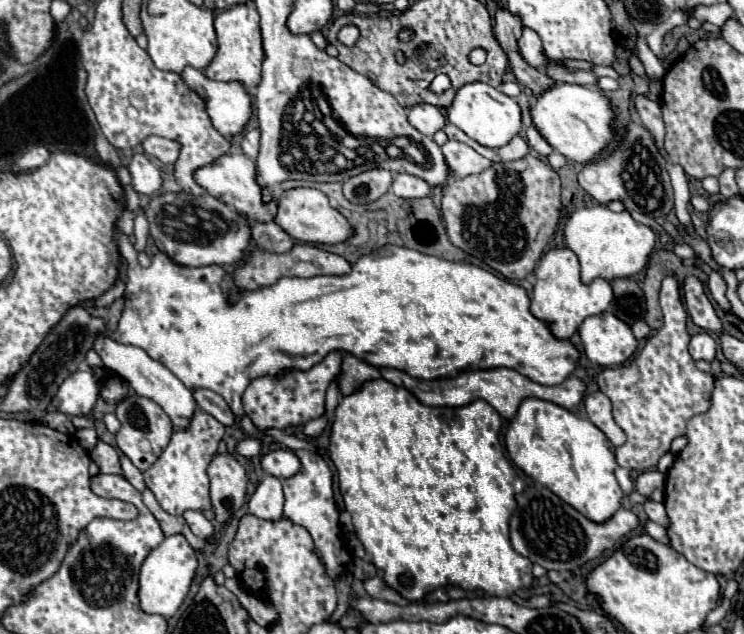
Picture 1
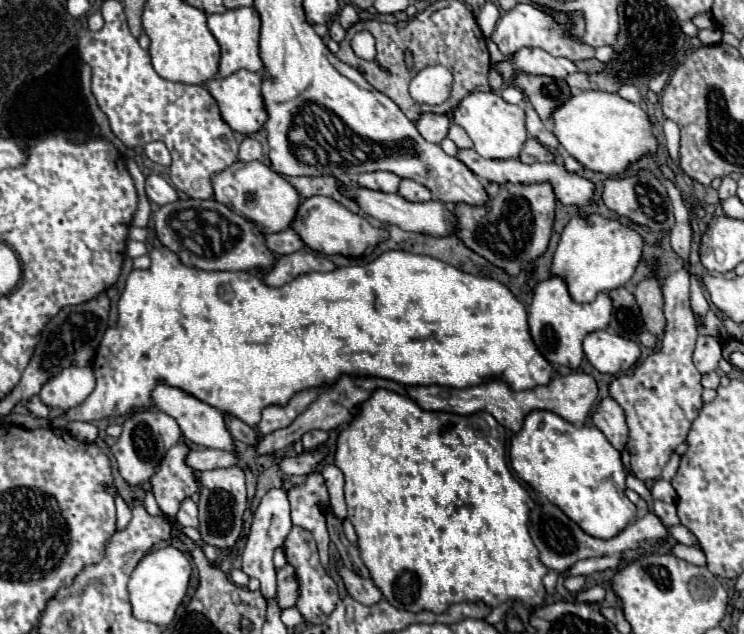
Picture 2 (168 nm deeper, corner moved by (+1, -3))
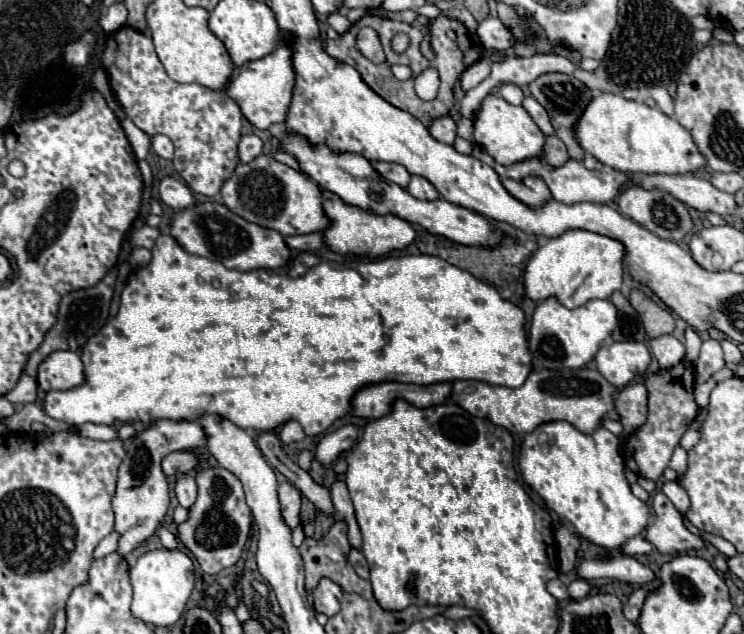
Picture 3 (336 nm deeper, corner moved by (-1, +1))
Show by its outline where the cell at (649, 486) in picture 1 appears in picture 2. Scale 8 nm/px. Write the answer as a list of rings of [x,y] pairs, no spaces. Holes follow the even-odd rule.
[[[656,480],[652,486],[652,498],[662,500],[662,502],[676,502],[676,490],[672,488],[670,482],[666,480]]]

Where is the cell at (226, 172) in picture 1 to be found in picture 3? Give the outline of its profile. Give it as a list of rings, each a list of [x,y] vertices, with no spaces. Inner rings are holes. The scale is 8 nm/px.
[[[264,154],[248,164],[238,164],[232,176],[222,184],[220,196],[222,202],[238,216],[244,216],[244,220],[272,228],[282,236],[322,232],[328,226],[328,218],[322,212],[320,186],[314,180],[308,180],[306,174]]]

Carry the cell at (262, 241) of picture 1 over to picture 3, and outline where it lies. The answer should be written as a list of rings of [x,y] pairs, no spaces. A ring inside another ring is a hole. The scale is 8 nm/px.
[[[312,232],[312,234],[298,234],[298,236],[286,236],[284,238],[288,248],[298,250],[298,252],[314,252],[322,246],[322,234]]]

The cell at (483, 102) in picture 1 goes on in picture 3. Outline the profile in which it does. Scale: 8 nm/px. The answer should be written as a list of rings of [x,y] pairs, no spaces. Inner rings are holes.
[[[488,94],[482,100],[480,110],[476,112],[476,118],[474,118],[474,142],[480,146],[484,144],[486,152],[498,164],[508,166],[508,164],[514,164],[514,162],[520,162],[532,156],[540,156],[544,134],[536,128],[536,124],[532,124],[532,118],[522,106],[508,104],[504,98]]]

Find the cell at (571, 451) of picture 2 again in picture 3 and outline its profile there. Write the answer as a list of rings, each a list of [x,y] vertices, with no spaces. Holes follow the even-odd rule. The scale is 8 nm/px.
[[[564,420],[544,422],[526,434],[518,466],[523,482],[542,496],[548,508],[566,518],[582,538],[602,548],[618,548],[646,528],[650,514],[646,502],[630,492],[620,447],[620,438],[606,428],[582,434]]]

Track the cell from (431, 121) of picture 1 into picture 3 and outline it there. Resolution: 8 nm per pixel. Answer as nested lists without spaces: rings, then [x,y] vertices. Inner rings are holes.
[[[440,116],[430,124],[430,134],[444,144],[452,144],[456,138],[456,124],[452,120],[452,116]]]

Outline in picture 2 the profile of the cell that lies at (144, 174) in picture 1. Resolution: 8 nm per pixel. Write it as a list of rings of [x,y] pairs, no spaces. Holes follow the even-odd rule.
[[[152,174],[152,176],[146,178],[146,194],[158,206],[172,204],[174,200],[178,200],[176,188],[170,182],[166,182],[162,176],[158,176],[158,174]]]

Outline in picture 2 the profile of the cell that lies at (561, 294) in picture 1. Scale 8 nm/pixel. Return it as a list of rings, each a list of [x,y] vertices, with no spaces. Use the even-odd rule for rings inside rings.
[[[552,276],[536,286],[532,304],[528,308],[528,326],[538,352],[554,366],[566,366],[576,370],[584,358],[582,340],[596,330],[604,330],[611,320],[613,312],[612,301],[606,294],[598,294],[598,298],[590,304],[576,304],[562,278]]]

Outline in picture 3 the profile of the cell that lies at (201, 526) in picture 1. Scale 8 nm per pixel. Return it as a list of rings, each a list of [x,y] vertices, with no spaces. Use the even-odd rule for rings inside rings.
[[[184,476],[176,482],[176,498],[180,502],[180,506],[184,506],[186,510],[190,510],[196,502],[196,482],[192,476]]]

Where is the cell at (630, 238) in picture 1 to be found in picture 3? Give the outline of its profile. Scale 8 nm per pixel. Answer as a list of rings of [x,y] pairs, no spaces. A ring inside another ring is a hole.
[[[566,230],[562,236],[550,238],[546,244],[542,244],[526,264],[526,274],[524,274],[526,294],[536,302],[548,296],[556,296],[566,308],[578,308],[594,298],[610,298],[610,294],[620,290],[622,286],[624,254],[626,254],[624,244],[610,236],[602,236],[588,230]]]

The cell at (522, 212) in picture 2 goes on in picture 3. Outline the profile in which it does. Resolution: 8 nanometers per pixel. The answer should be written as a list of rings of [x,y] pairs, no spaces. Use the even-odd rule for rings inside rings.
[[[502,178],[502,186],[512,194],[512,198],[530,208],[542,208],[546,202],[552,200],[548,186],[540,178],[524,178],[520,182],[512,178]]]

